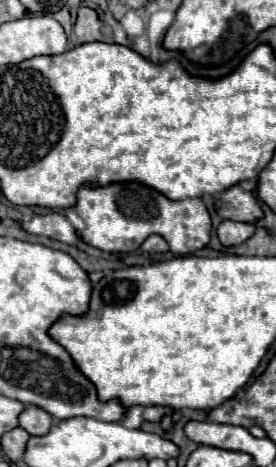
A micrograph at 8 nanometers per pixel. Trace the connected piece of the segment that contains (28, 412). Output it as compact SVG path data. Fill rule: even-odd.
M27 405L19 415L19 427L23 427L29 435L45 435L53 423L51 415L37 405Z

